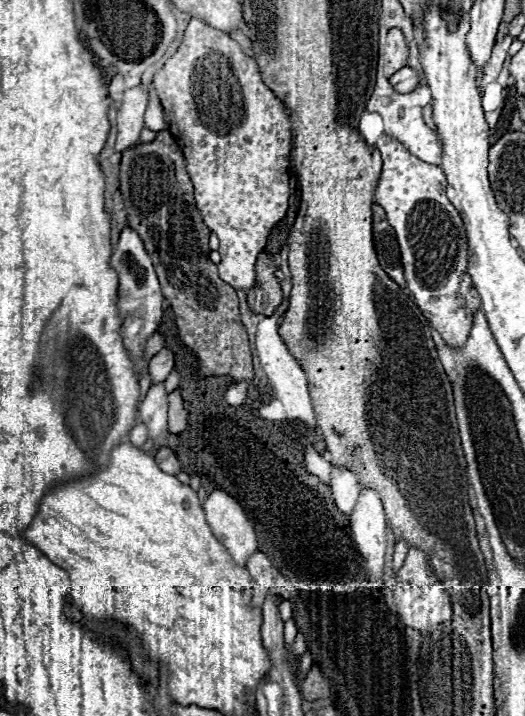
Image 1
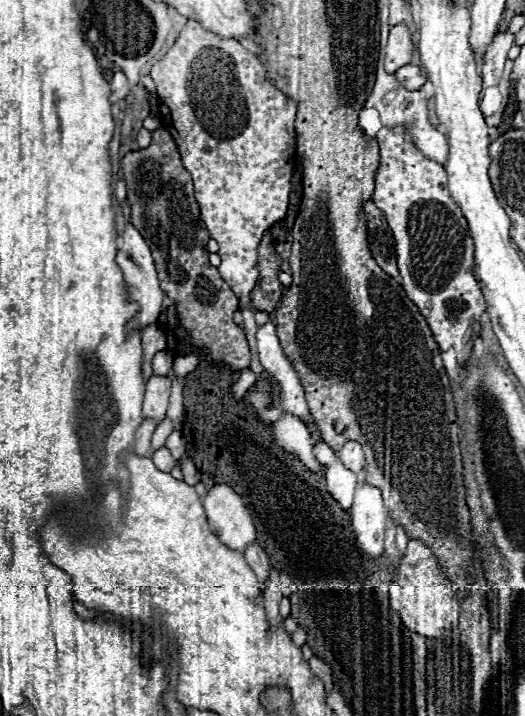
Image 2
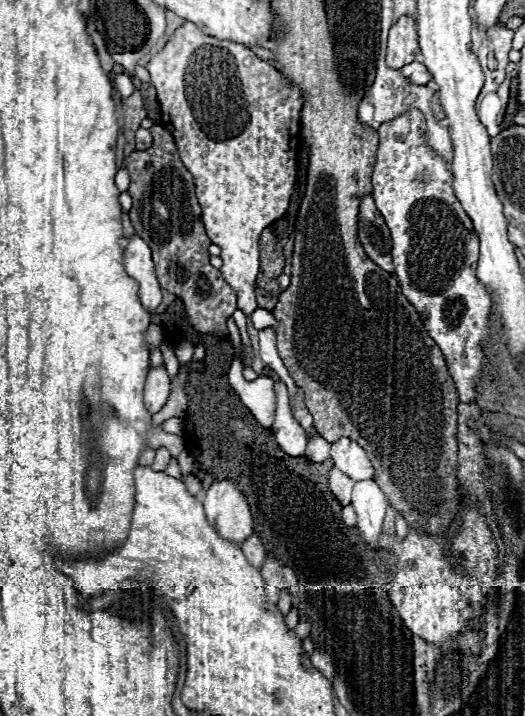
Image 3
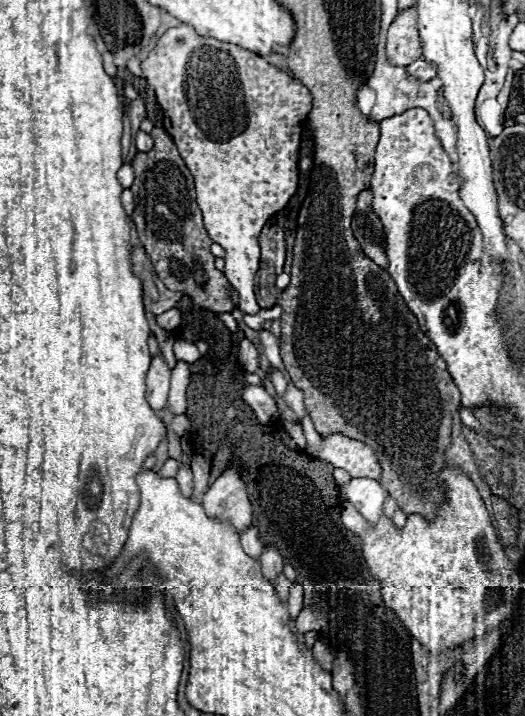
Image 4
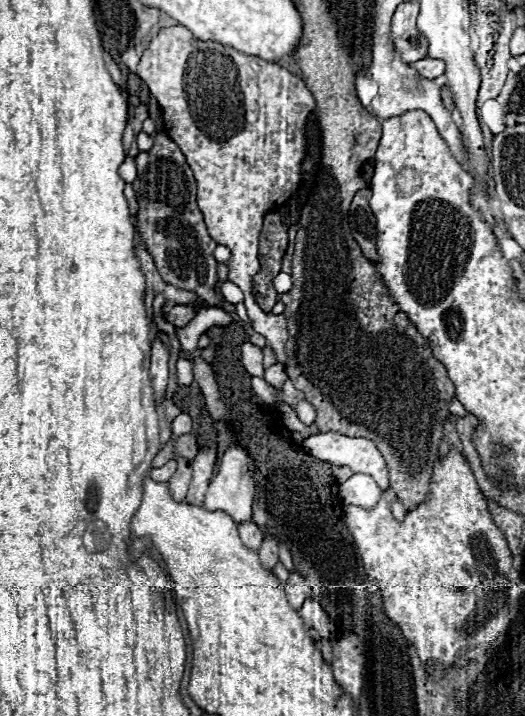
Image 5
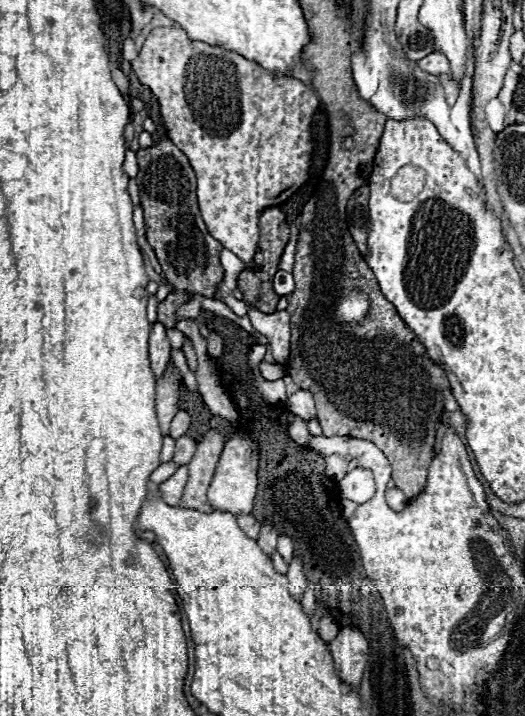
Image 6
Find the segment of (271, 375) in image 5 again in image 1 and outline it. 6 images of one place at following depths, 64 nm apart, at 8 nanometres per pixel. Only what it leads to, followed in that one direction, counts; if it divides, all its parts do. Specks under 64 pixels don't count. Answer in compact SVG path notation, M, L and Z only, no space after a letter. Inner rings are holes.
M302 438L302 442L304 442L304 448L306 448L306 468L312 474L316 474L322 484L330 486L330 462L326 458L322 458L320 454L316 454L306 438Z

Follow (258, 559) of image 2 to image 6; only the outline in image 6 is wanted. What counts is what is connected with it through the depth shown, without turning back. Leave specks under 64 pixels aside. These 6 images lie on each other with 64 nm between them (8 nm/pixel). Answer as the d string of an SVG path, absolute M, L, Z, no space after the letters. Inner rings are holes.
M252 514L248 516L238 516L238 526L242 528L242 532L252 538L252 540L258 540L258 534L260 534L260 524L254 520Z

